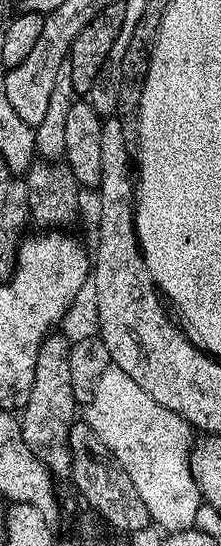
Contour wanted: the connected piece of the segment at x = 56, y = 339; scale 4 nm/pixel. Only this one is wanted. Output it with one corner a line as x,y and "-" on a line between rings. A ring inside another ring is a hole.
52,333
41,345
37,355
37,369
33,373
33,389
29,401
21,409
23,440
40,461
51,470
52,476
71,474
70,429
77,422
77,404
69,374
71,343
60,333

